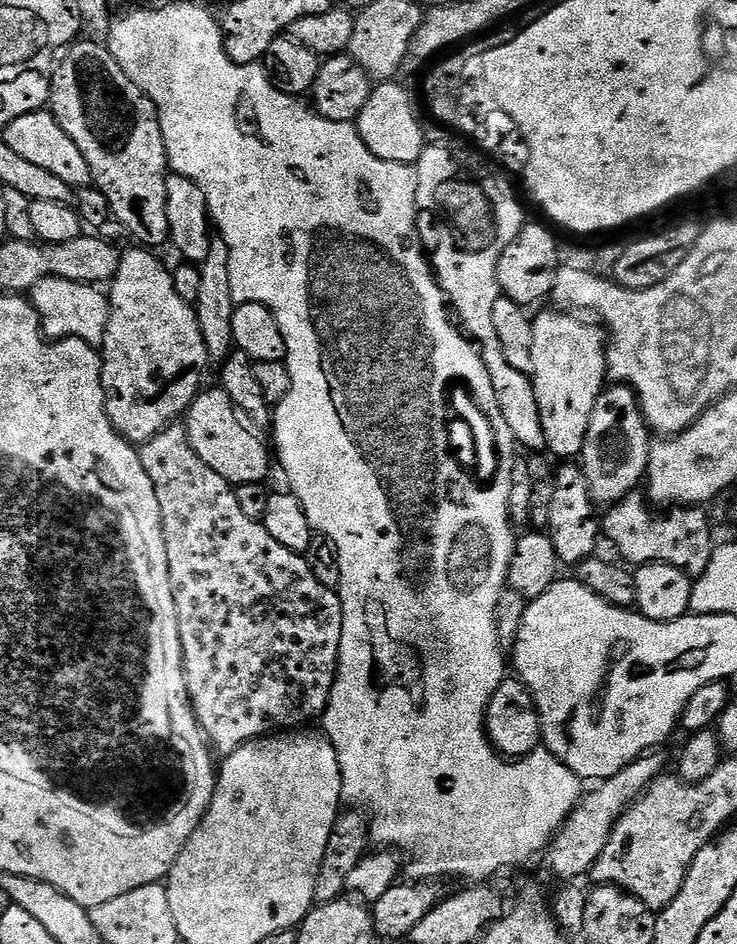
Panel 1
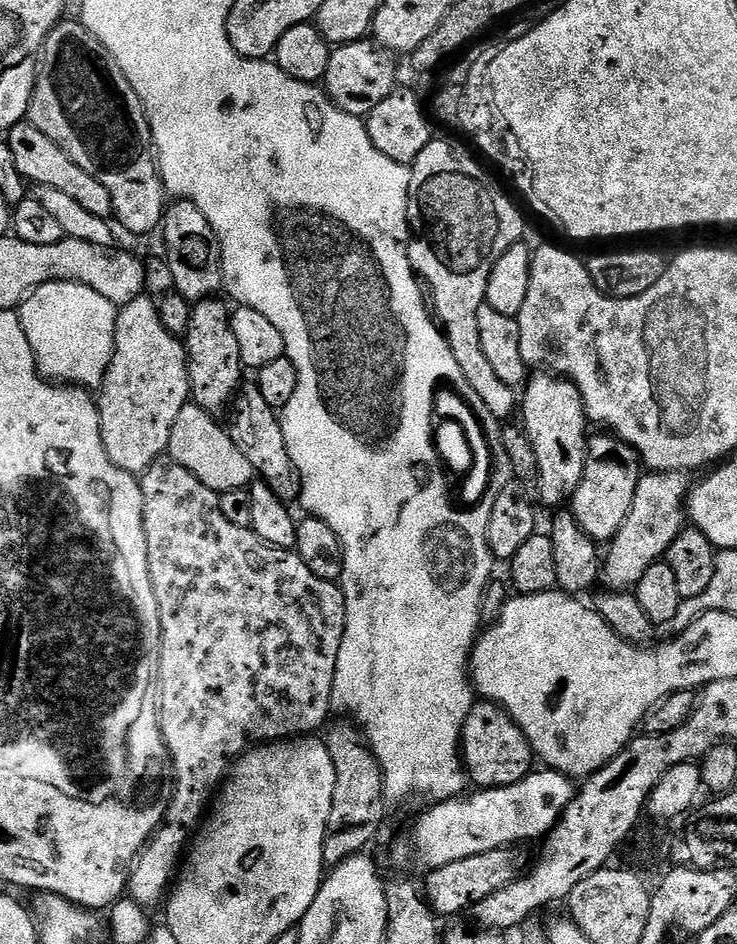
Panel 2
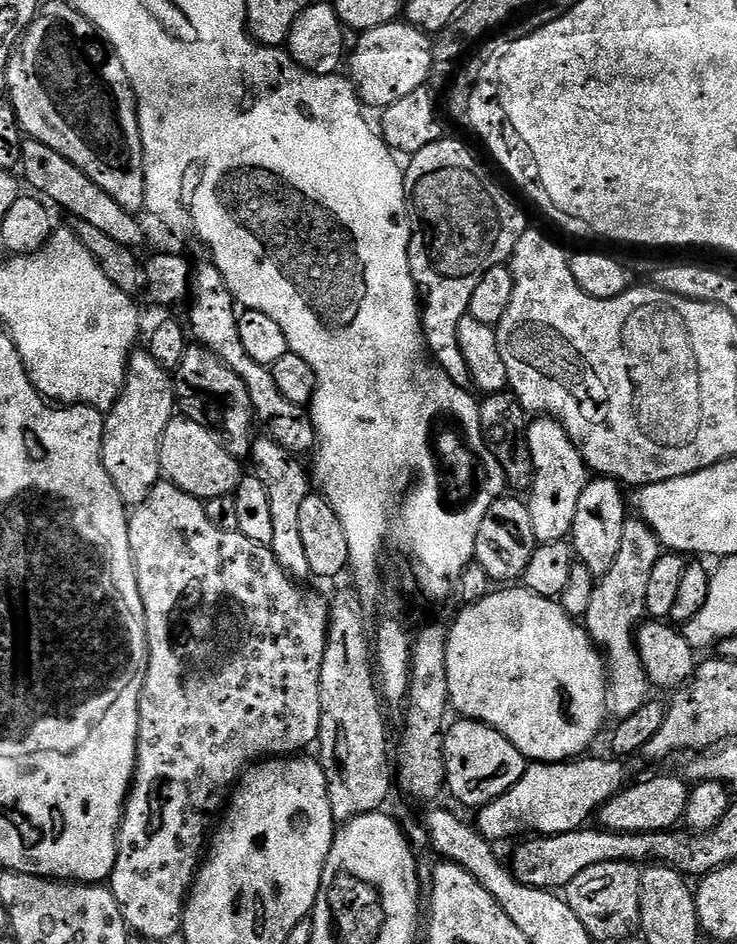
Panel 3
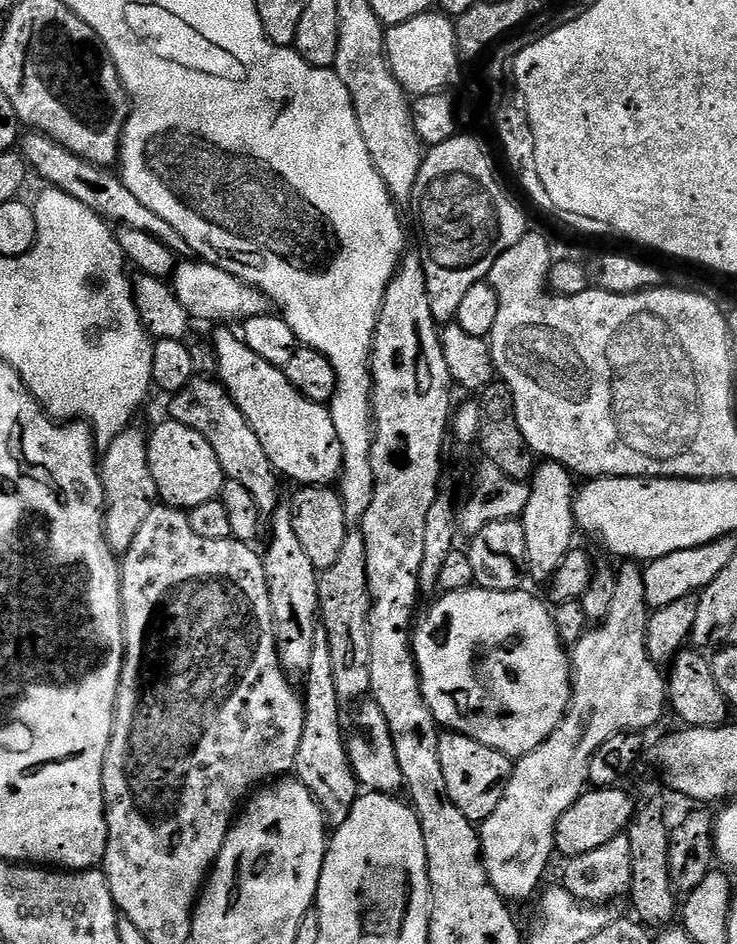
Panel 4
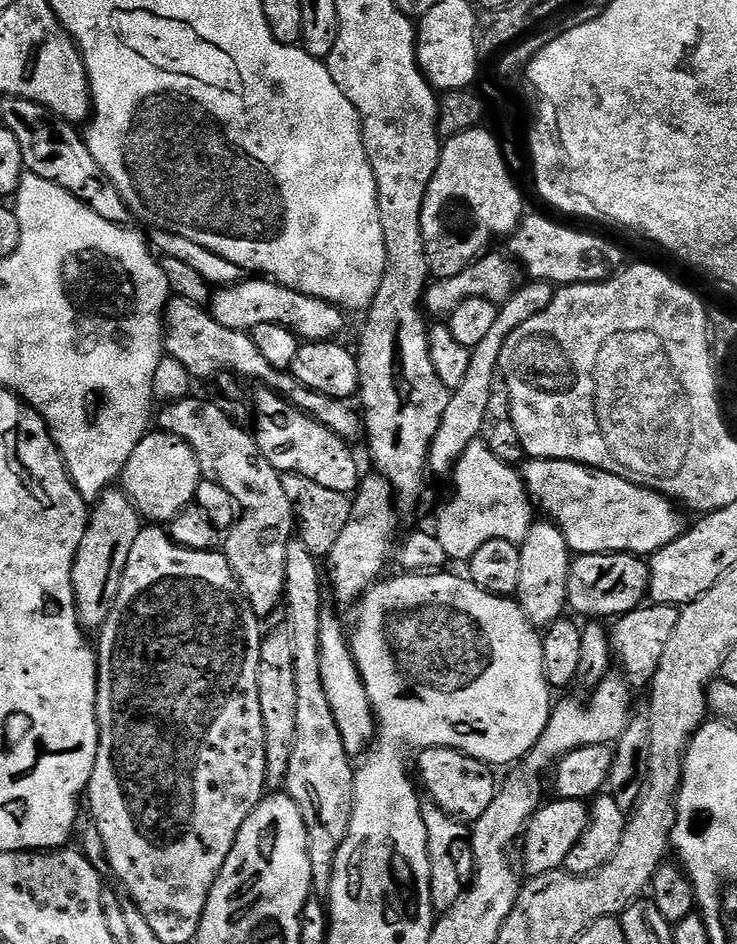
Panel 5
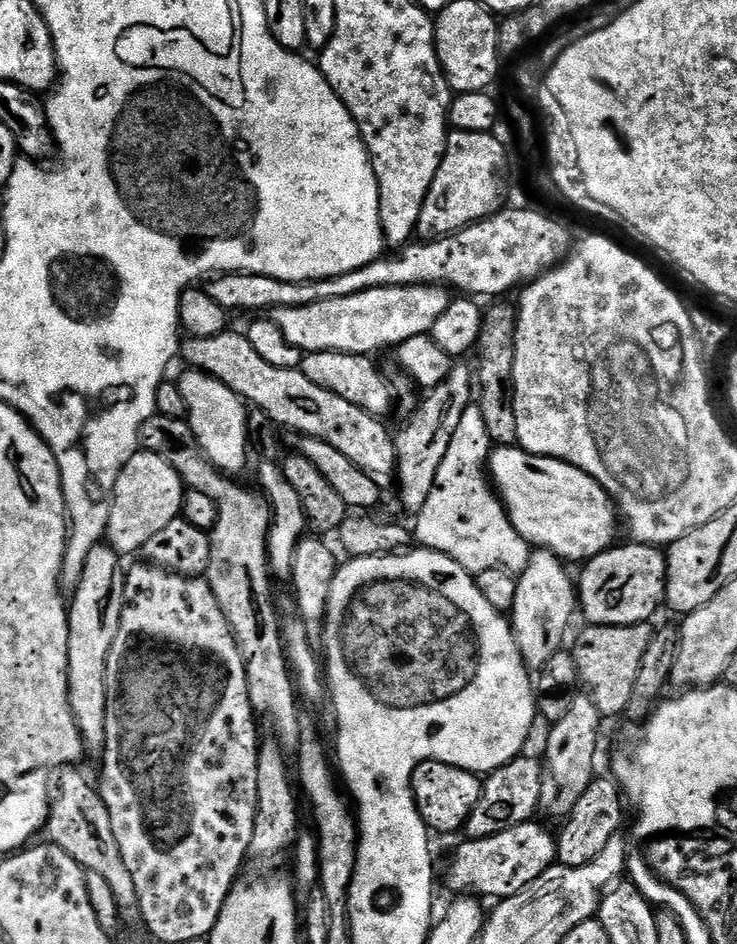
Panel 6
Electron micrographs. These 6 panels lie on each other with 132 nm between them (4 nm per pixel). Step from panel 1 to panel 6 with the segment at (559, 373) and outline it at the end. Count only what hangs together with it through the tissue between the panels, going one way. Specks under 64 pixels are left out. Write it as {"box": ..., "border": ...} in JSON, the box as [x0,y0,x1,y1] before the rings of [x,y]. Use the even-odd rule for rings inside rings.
{"box":[510,548,578,670],"border":[[[536,548],[532,556],[526,562],[526,570],[519,573],[516,581],[516,593],[514,594],[514,606],[510,613],[510,623],[512,633],[518,642],[518,650],[522,654],[524,664],[529,670],[539,670],[554,658],[556,652],[565,647],[564,635],[568,632],[568,627],[572,624],[572,615],[578,612],[578,590],[568,578],[565,561],[555,556],[552,552],[547,552],[544,548]]]}

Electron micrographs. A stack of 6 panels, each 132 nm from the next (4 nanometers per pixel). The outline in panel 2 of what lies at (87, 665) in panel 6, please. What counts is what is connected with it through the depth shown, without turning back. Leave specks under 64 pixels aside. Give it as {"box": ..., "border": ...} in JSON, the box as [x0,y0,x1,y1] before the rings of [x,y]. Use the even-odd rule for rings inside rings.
{"box":[98,294,191,474],"border":[[[145,294],[134,298],[134,302],[123,305],[116,318],[116,341],[112,362],[98,392],[100,429],[106,454],[110,454],[110,458],[119,468],[133,474],[144,473],[152,463],[167,453],[170,430],[178,414],[182,414],[182,406],[190,403],[191,391],[185,341],[164,325],[157,301],[151,295]]]}

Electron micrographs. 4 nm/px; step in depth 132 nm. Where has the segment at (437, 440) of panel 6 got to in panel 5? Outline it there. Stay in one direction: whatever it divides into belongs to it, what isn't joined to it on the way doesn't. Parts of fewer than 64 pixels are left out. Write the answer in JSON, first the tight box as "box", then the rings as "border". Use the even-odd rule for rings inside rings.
{"box":[326,474,398,605],"border":[[[379,474],[365,475],[361,479],[360,487],[354,493],[350,520],[342,529],[338,542],[334,542],[334,550],[326,558],[326,580],[332,583],[332,592],[344,604],[355,605],[364,593],[385,575],[384,566],[388,562],[388,555],[392,552],[392,539],[396,536],[396,516],[398,509],[394,499],[392,483]]]}

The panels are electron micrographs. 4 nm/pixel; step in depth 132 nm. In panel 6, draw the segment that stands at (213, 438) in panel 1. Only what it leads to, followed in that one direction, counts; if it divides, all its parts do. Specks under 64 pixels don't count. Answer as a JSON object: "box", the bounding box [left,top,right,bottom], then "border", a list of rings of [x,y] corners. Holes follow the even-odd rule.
{"box":[106,450,184,558],"border":[[[137,450],[122,466],[122,474],[118,474],[118,482],[112,491],[112,509],[106,533],[107,543],[121,557],[127,558],[131,552],[139,553],[158,534],[170,526],[181,515],[184,507],[184,479],[162,458],[153,452]]]}

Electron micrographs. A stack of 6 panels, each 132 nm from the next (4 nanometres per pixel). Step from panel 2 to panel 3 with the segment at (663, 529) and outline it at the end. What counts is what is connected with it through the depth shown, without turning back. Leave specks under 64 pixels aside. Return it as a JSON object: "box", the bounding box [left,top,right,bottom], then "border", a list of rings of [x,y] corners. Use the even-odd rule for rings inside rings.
{"box":[582,518,662,721],"border":[[[629,518],[622,530],[622,546],[618,546],[618,558],[614,558],[614,566],[604,576],[599,577],[594,594],[590,598],[590,610],[582,618],[582,623],[588,630],[588,637],[600,649],[606,661],[606,708],[616,715],[617,721],[624,720],[638,706],[642,706],[650,698],[648,675],[640,661],[636,649],[636,629],[640,627],[646,616],[646,589],[650,586],[650,570],[654,570],[654,562],[662,555],[662,545],[659,537],[652,532],[651,526],[640,518]]]}

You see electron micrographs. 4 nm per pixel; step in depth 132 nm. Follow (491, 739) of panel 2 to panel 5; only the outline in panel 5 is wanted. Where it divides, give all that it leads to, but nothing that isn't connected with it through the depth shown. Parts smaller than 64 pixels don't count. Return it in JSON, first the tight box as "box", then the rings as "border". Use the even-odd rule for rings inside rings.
{"box":[419,748,498,822],"border":[[[425,748],[419,753],[420,776],[428,783],[427,795],[436,805],[461,822],[475,822],[486,814],[498,791],[498,776],[483,760],[476,760],[453,748]]]}

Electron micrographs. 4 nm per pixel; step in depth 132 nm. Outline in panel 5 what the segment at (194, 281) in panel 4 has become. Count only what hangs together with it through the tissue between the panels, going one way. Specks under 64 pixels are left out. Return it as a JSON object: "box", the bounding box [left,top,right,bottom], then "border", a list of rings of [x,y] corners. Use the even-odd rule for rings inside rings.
{"box":[210,278,345,342],"border":[[[245,278],[231,288],[215,289],[211,293],[210,311],[216,321],[230,330],[251,333],[258,326],[277,324],[286,326],[304,342],[339,337],[336,335],[344,328],[345,316],[335,304],[286,288],[271,278]]]}

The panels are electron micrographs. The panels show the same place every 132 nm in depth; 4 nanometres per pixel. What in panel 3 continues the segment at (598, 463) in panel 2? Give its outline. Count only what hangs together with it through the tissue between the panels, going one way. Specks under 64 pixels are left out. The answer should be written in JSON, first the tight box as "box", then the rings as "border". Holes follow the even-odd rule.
{"box":[570,478,630,578],"border":[[[592,478],[582,490],[582,498],[578,498],[578,514],[574,514],[570,543],[575,559],[598,578],[608,573],[610,566],[614,566],[618,546],[622,546],[622,530],[630,518],[630,504],[624,501],[623,491],[625,489],[618,480]]]}

